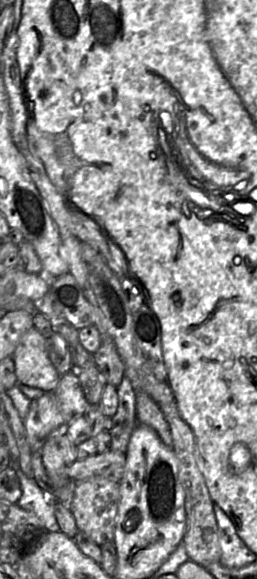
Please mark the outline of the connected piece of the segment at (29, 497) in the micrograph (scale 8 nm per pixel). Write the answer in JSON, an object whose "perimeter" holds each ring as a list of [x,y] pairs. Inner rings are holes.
{"perimeter":[[[17,463],[17,471],[22,486],[22,495],[17,505],[33,512],[43,524],[45,531],[59,532],[52,493],[49,488],[41,487],[34,478],[25,475],[19,463]]]}

